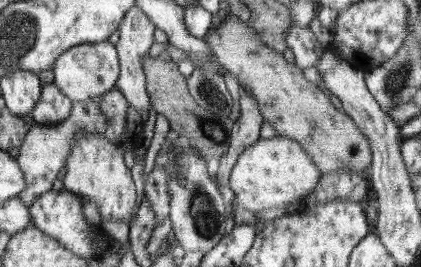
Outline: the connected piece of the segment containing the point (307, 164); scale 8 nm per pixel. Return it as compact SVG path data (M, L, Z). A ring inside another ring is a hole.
M277 136L273 139L260 139L246 148L238 157L229 175L229 188L235 193L236 210L252 213L265 213L270 208L298 203L315 191L323 173L308 157L298 142Z

